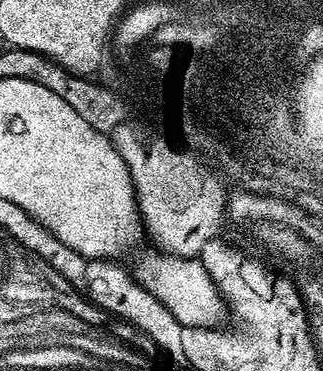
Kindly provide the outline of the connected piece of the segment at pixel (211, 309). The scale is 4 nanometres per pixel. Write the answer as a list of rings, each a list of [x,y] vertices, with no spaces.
[[[165,251],[148,253],[134,268],[134,277],[146,291],[156,296],[184,327],[207,329],[221,324],[226,317],[226,301],[216,290],[210,274],[204,270],[200,259],[175,257]]]

